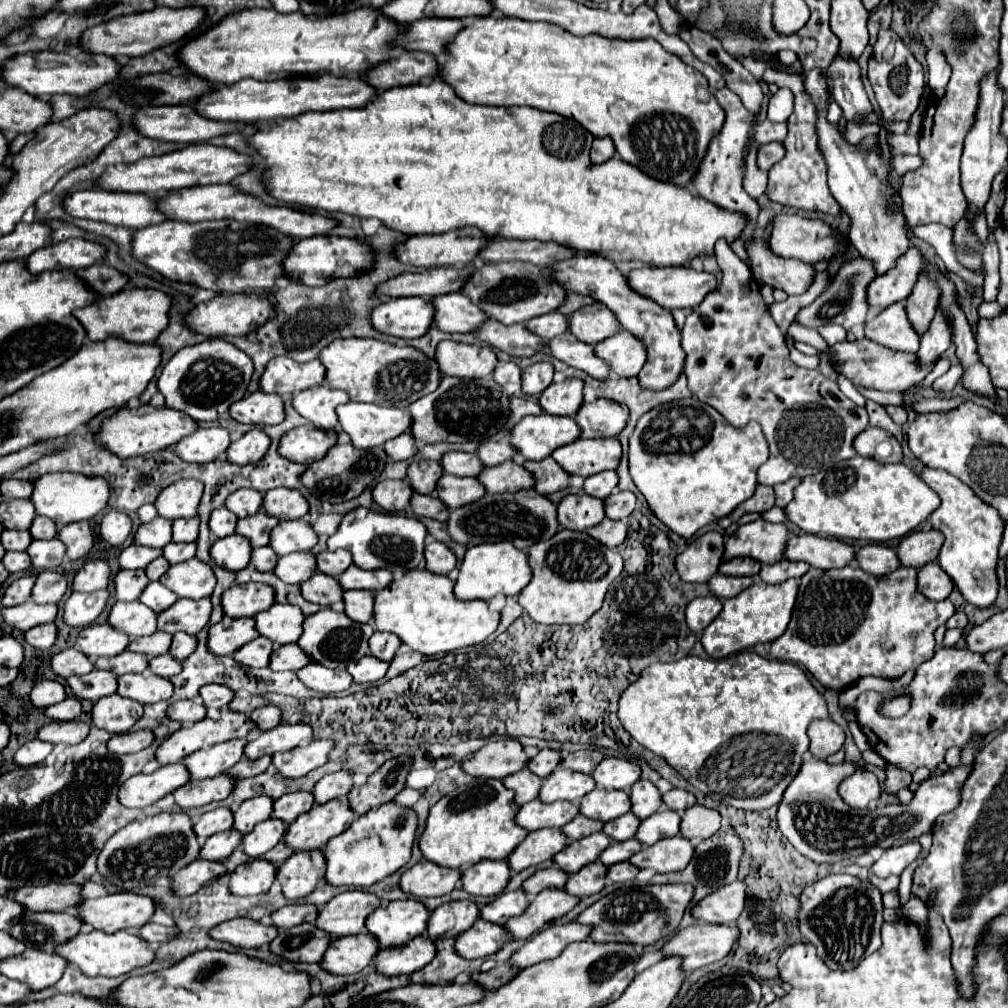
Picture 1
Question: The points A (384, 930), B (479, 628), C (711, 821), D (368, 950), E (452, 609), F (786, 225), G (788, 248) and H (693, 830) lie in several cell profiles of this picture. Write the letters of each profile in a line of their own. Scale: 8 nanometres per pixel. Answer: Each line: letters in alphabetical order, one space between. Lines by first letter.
A
B E
C H
D
F G

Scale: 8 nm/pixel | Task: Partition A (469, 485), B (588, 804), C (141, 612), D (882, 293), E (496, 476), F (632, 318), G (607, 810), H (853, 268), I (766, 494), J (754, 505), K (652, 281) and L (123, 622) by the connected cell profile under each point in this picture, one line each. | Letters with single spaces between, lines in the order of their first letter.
A
B G
C L
D
E
F
H
I J
K

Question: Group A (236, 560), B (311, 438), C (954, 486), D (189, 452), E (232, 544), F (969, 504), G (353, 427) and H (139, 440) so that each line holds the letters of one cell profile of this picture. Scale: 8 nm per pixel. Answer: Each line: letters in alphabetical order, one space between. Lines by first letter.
A E
B
C F
D
G
H

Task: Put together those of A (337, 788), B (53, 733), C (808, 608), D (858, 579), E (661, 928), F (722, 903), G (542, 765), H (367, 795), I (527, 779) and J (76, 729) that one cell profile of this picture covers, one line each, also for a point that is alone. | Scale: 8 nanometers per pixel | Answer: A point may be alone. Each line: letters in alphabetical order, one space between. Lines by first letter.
A
B J
C D
E
F
G
H
I

